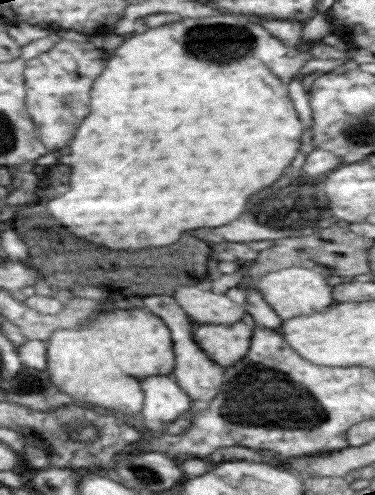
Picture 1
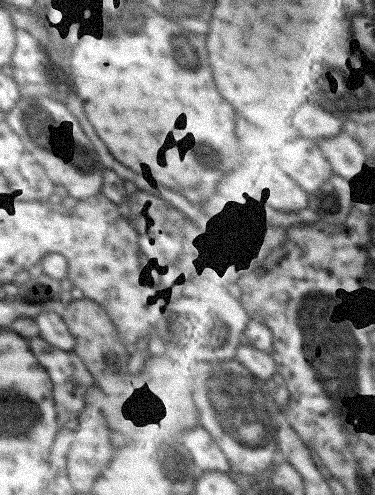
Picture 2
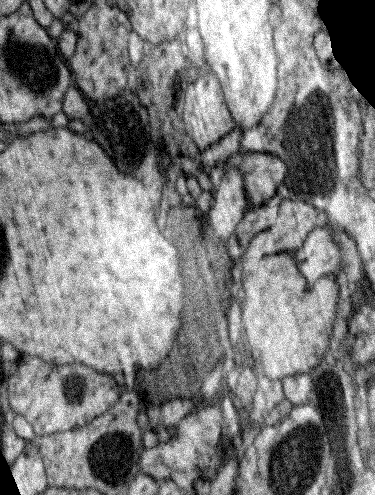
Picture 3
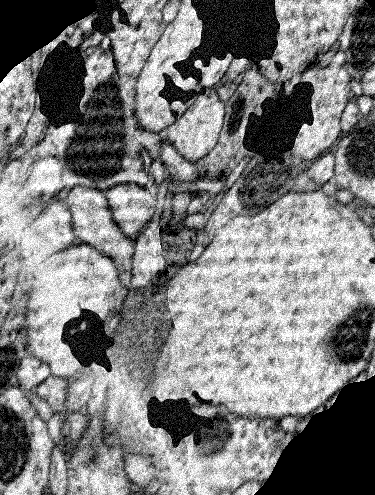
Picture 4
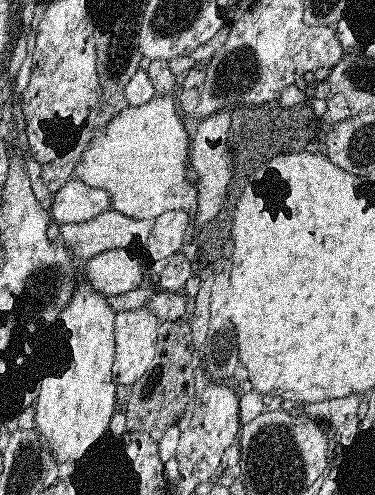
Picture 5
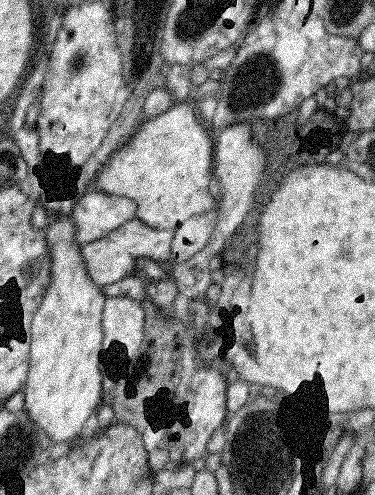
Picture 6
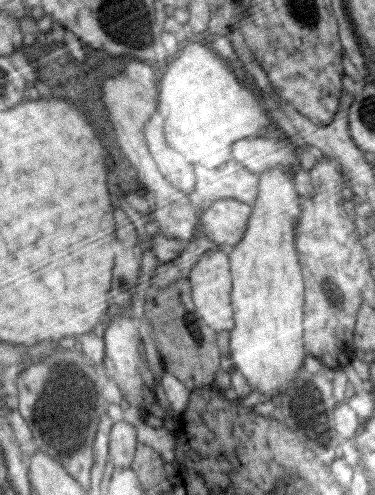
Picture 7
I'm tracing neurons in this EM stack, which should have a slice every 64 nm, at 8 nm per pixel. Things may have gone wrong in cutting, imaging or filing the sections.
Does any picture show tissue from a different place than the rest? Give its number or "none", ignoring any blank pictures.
2

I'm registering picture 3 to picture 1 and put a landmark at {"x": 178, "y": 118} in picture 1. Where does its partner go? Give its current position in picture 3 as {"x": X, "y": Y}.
{"x": 74, "y": 271}

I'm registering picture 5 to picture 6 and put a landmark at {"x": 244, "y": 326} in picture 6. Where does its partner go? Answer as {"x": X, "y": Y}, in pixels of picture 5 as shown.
{"x": 228, "y": 316}

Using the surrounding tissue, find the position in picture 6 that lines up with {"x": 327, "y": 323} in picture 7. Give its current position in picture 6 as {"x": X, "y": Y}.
{"x": 7, "y": 356}

